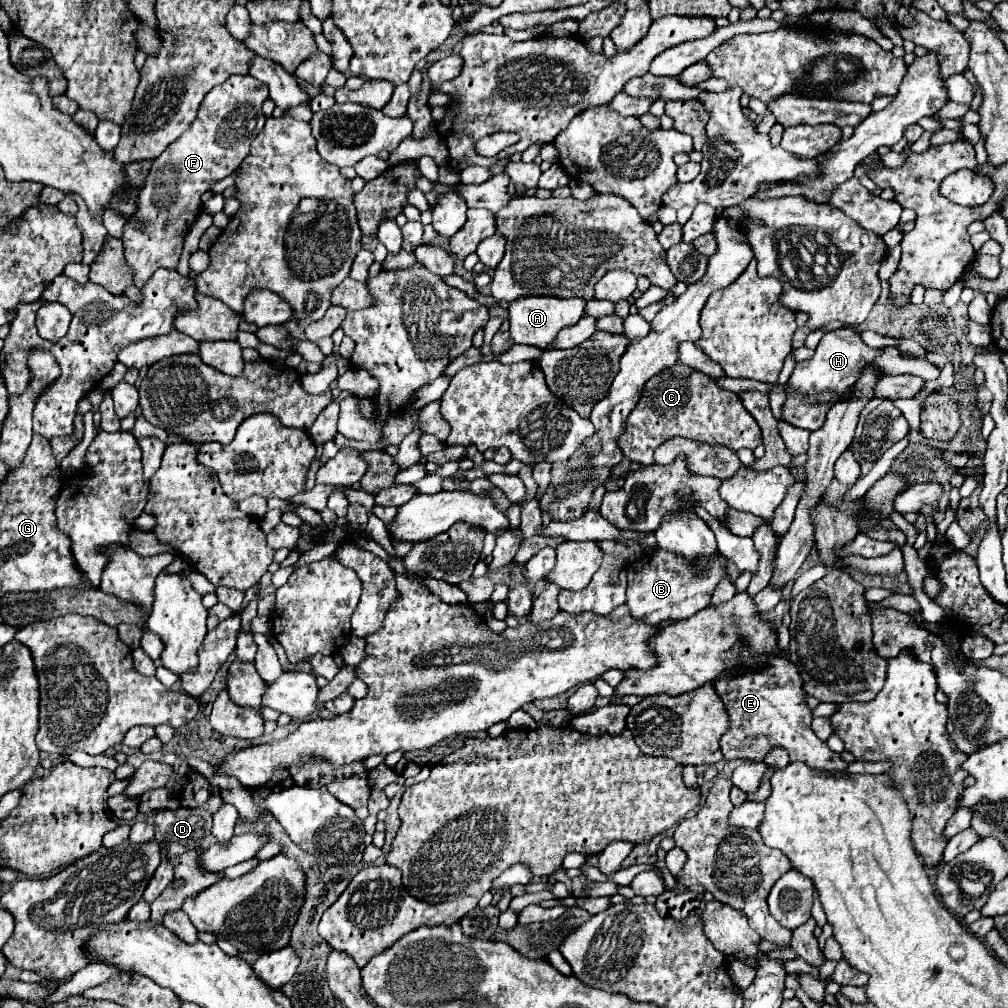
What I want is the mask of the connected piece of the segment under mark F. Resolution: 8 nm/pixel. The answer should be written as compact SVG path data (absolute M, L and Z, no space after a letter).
M252 75L228 77L204 97L192 127L154 159L146 185L140 191L136 211L126 221L122 237L126 265L132 269L138 289L156 269L178 267L184 237L202 211L202 193L240 167L250 151L252 139L264 127L266 115L262 113L262 103L266 97L268 87L260 85Z

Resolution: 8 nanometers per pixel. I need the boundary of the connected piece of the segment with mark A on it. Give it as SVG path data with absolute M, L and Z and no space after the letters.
M520 297L520 301L512 301L508 305L510 313L510 335L516 343L534 345L540 349L548 349L548 343L556 337L556 333L566 327L574 325L584 315L586 299L570 297L570 299L558 299L558 297Z

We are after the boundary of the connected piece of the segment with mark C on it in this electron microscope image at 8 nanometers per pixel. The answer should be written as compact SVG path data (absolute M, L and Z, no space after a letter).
M676 363L652 377L644 387L640 403L626 421L624 437L618 441L622 453L634 463L650 465L654 463L654 449L674 435L706 443L720 443L732 451L742 447L756 449L762 443L760 427L756 425L756 419L744 409L740 395L720 389L714 381L708 379L708 375L696 369L688 369L688 365L682 363Z

